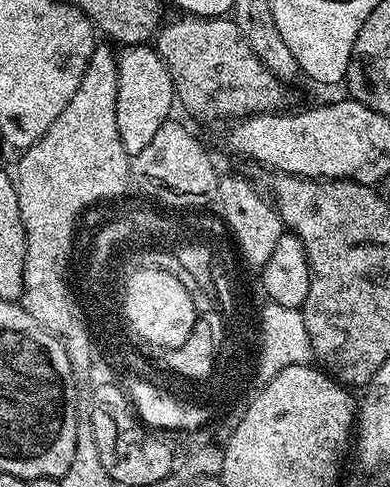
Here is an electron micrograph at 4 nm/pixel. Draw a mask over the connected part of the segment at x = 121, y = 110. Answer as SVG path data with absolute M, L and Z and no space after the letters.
M149 43L123 47L117 53L117 58L116 126L120 130L120 142L124 142L128 156L133 158L152 142L156 130L160 130L160 126L164 126L171 119L170 107L175 107L176 104L174 83L157 47Z

